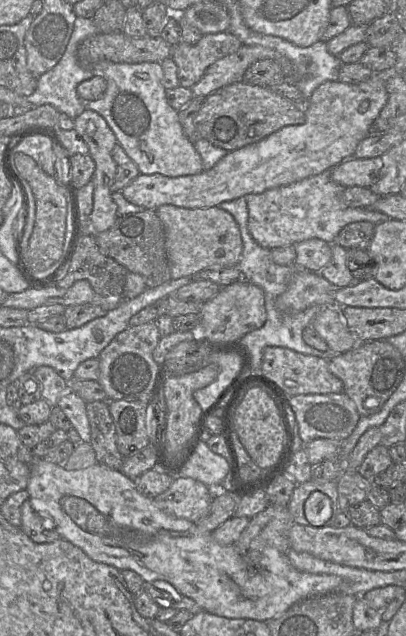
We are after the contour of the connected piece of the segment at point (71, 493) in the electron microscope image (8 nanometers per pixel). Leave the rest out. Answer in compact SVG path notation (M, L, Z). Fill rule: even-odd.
M34 458L31 464L31 474L26 490L29 493L29 500L32 508L42 519L45 521L53 521L53 526L51 526L51 528L55 529L60 534L61 538L79 547L95 562L113 566L119 571L132 570L139 574L145 582L151 583L157 580L166 581L179 593L193 599L204 611L217 616L230 619L272 620L275 617L280 617L295 603L305 598L326 593L339 593L338 588L343 582L342 579L336 575L311 574L297 570L291 565L287 555L274 547L267 546L261 550L253 550L252 553L242 555L235 545L220 545L213 539L212 532L203 532L194 522L177 518L163 512L154 504L153 499L144 496L137 490L134 480L128 478L120 470L114 470L99 463L85 469L68 471L62 466L46 461L43 458Z

